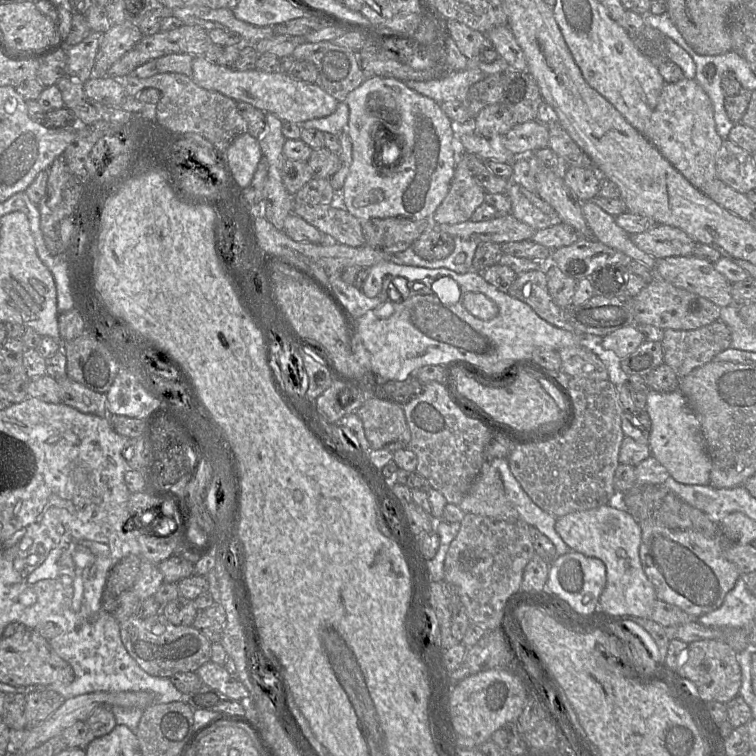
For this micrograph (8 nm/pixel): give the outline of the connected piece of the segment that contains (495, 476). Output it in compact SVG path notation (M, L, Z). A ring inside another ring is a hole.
M484 461L459 508L466 513L504 521L519 521L520 515L508 500L498 471Z

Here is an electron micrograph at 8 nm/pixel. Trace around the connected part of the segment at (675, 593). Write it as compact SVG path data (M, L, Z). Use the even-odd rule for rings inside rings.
M638 485L621 496L621 504L641 528L639 557L656 597L675 605L692 618L718 609L742 576L723 554L719 524L662 485Z

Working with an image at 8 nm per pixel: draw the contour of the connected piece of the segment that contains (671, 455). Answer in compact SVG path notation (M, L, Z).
M649 389L646 411L651 419L648 444L651 454L667 469L669 477L684 485L709 485L712 463L705 449L700 421L685 395L679 389L667 393Z

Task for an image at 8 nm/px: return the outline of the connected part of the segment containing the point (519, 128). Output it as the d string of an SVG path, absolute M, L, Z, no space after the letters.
M537 120L517 123L502 136L503 145L516 157L532 154L548 146L549 131Z

